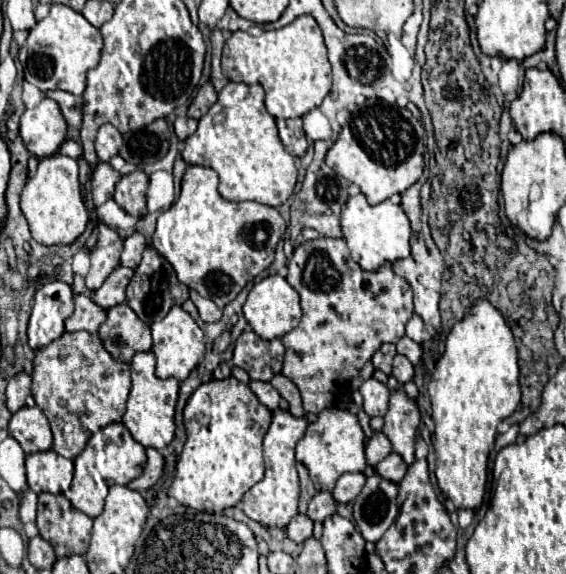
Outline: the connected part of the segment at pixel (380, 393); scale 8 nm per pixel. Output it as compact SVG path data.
M368 378L362 386L360 386L360 394L364 396L364 412L372 418L372 416L384 416L388 412L388 398L390 392L388 388L378 382L376 378Z

